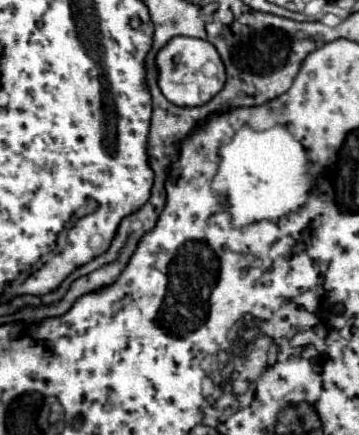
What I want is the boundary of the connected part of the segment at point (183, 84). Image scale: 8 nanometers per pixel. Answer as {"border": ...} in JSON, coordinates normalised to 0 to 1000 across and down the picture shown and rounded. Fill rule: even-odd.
{"border":[[[482,85],[448,122],[432,126],[432,149],[437,149],[437,195],[448,214],[460,218],[465,232],[499,246],[538,246],[538,241],[565,241],[577,237],[604,209],[616,209],[627,191],[621,172],[621,145],[610,136],[604,113],[565,94],[565,90],[538,90],[538,85]],[[577,145],[604,154],[604,168],[577,177]]]}

